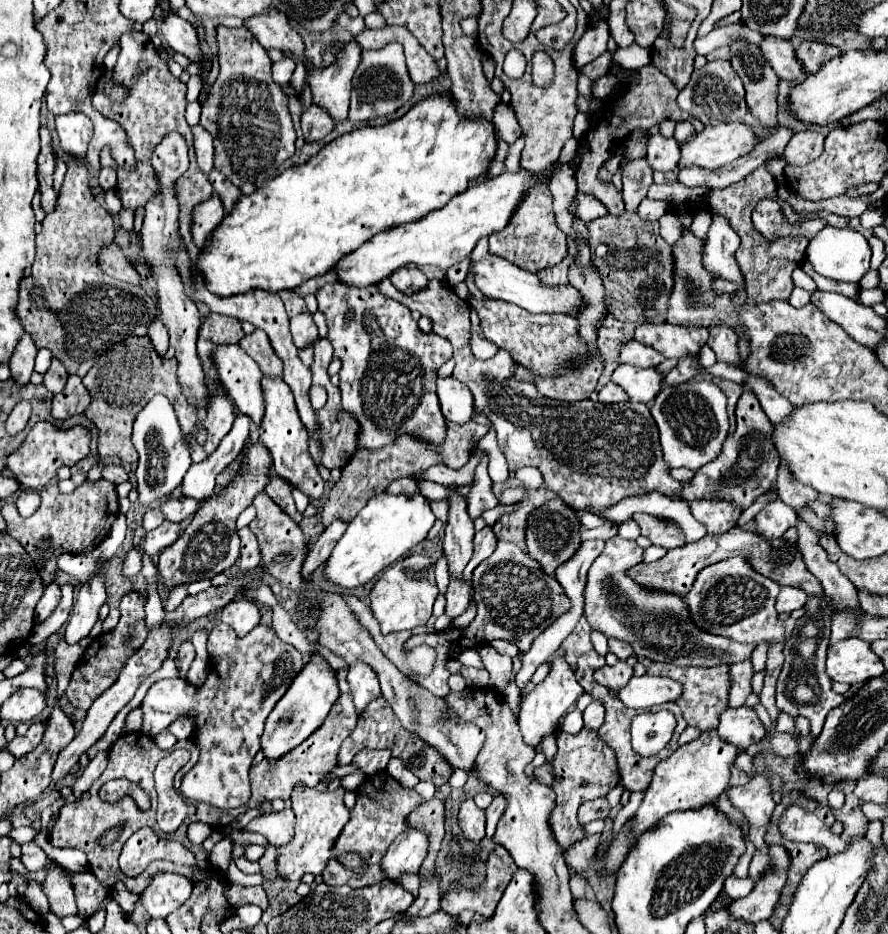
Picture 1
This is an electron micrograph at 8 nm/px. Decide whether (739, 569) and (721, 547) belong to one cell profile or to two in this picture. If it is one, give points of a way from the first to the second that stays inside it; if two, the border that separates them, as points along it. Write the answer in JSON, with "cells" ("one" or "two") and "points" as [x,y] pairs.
{"cells":"two","points":[[704,570],[704,567],[718,563],[718,561],[744,556],[760,575],[766,577]]}

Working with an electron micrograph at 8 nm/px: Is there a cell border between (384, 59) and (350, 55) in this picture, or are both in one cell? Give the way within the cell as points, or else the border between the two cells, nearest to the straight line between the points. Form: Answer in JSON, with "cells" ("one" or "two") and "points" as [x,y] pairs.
{"cells":"two","points":[[348,118],[349,102],[351,99],[352,90],[352,79],[354,78],[354,73],[356,73],[357,66],[360,66],[361,52],[363,50]]}

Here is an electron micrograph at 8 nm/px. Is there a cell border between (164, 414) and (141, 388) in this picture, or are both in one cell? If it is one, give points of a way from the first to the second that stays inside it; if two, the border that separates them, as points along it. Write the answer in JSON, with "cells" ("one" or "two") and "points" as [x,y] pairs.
{"cells":"two","points":[[138,462],[139,455],[131,440],[133,424],[137,414],[155,394],[163,393],[168,397],[178,416],[181,428],[187,436]]}

